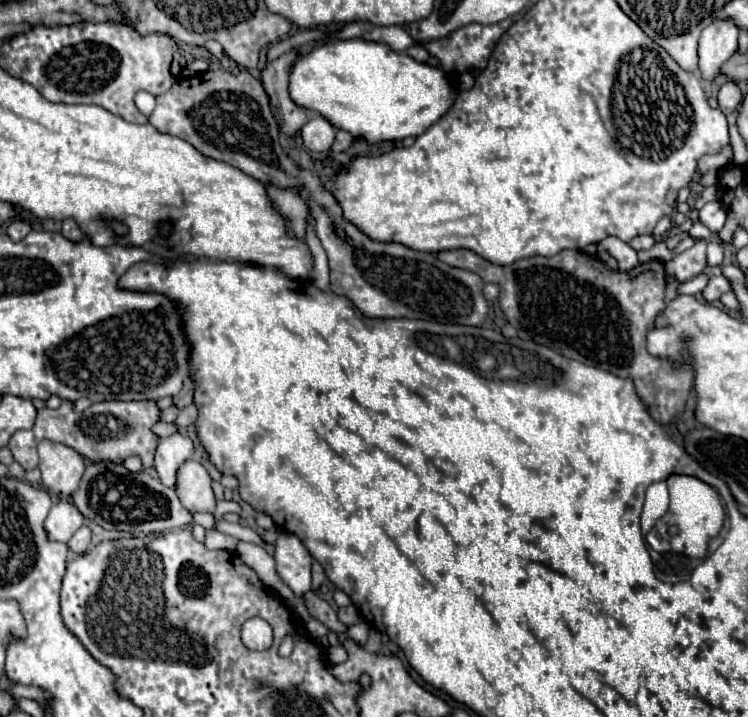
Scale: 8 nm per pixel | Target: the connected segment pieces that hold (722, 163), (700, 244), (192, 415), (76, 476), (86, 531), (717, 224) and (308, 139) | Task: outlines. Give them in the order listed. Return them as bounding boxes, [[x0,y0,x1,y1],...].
[[698,148,732,172],[664,240,706,282],[176,404,198,426],[38,440,84,498],[68,524,92,554],[700,202,726,232],[302,116,336,152]]

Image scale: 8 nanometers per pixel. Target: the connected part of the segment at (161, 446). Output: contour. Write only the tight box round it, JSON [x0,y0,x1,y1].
[154,434,194,488]

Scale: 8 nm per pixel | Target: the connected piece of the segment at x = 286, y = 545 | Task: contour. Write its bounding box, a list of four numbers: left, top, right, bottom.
[274,532,312,596]

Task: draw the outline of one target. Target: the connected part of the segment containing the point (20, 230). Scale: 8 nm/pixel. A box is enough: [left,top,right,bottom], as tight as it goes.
[8,220,30,242]

